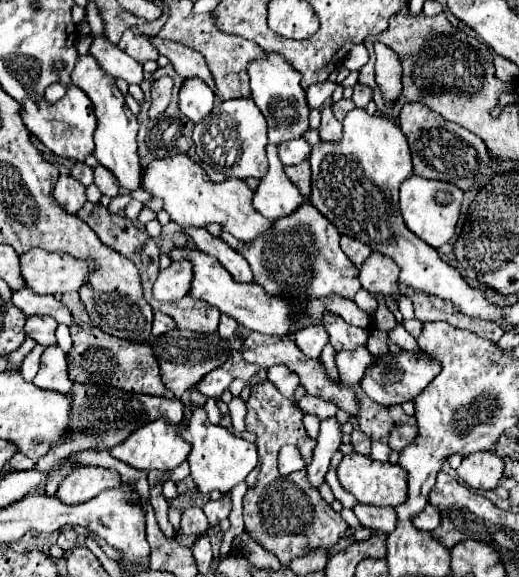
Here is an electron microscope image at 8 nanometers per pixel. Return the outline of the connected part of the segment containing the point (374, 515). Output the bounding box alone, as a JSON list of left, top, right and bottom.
[354,505,396,533]

